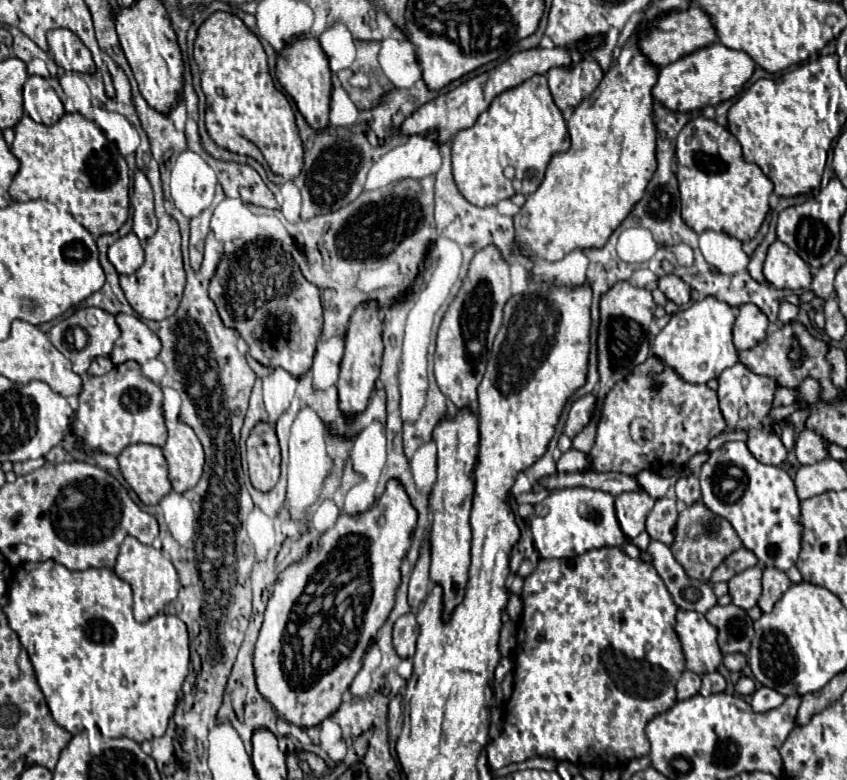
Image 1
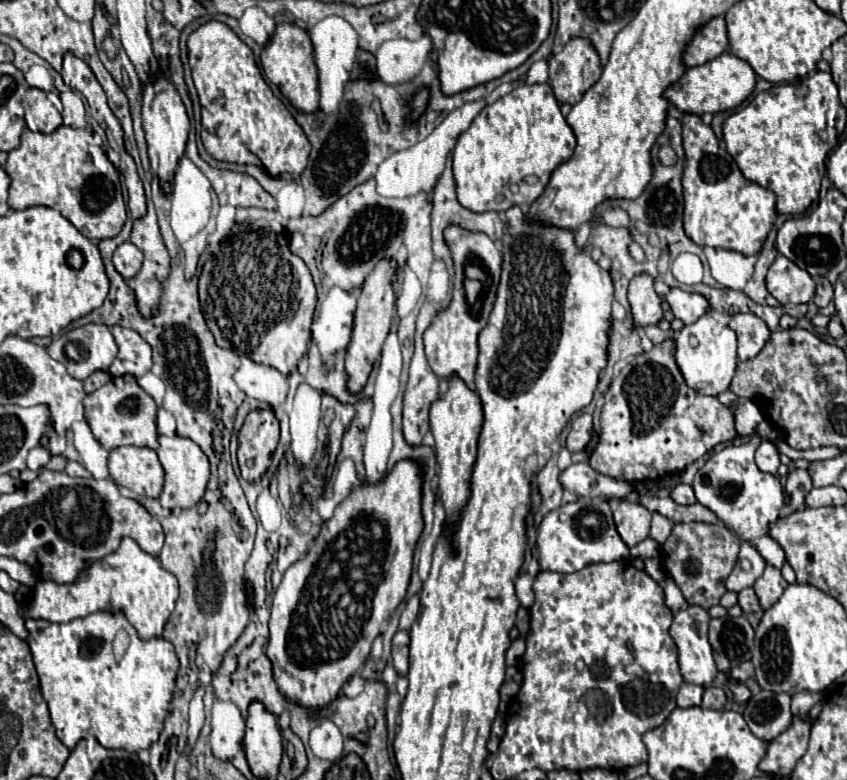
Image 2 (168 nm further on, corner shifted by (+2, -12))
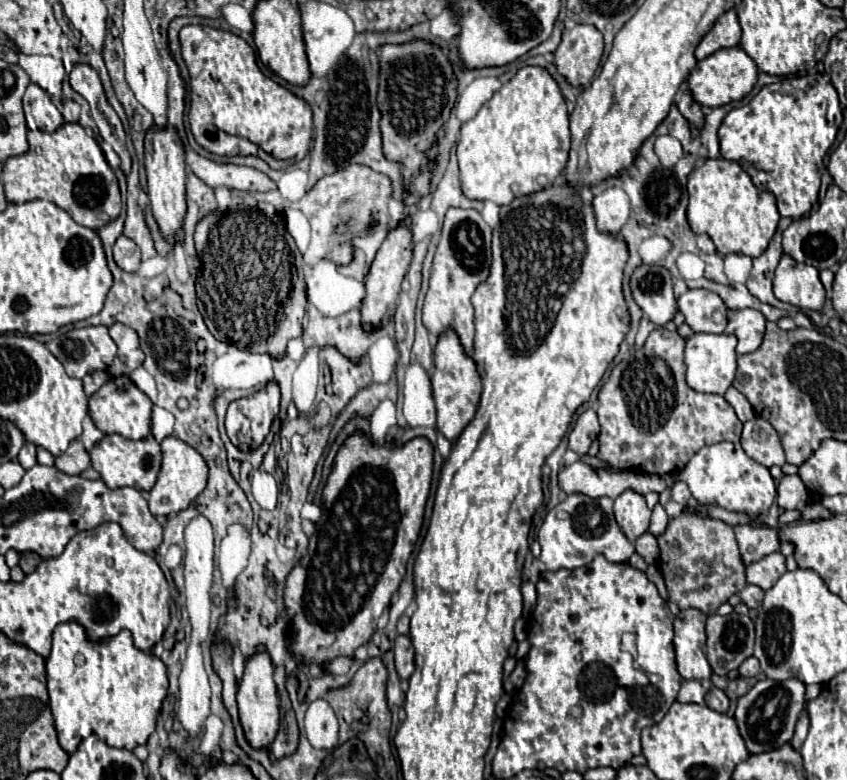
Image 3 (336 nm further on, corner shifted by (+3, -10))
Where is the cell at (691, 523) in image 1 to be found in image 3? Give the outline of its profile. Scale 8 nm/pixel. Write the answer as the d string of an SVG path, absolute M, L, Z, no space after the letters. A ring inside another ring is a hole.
M687 511L669 521L667 531L659 537L659 547L661 573L665 577L671 601L675 601L681 609L695 607L705 615L715 613L721 603L747 585L745 565L741 563L733 529L723 521L699 517Z

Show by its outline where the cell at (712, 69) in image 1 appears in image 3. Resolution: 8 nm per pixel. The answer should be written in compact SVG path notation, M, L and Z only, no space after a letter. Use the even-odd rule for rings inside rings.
M729 47L729 49L719 49L707 59L699 61L695 69L687 77L689 91L693 99L703 105L703 107L721 107L731 101L741 101L745 95L751 93L753 85L757 83L757 65L753 59L741 49L741 47Z

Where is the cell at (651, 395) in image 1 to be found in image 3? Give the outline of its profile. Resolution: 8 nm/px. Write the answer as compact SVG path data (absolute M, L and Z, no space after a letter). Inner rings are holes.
M655 329L645 345L637 349L629 359L623 359L611 371L607 383L599 391L599 453L597 457L613 469L627 469L639 473L679 473L689 459L705 445L731 441L739 443L743 423L737 419L733 407L721 395L697 393L685 383L685 365L683 365L685 341L677 331Z

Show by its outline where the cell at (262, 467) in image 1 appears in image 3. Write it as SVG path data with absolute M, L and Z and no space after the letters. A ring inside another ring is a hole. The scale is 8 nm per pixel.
M275 381L267 383L261 391L245 399L233 401L227 409L225 419L231 443L243 453L257 449L265 441L277 413L279 413L279 387Z

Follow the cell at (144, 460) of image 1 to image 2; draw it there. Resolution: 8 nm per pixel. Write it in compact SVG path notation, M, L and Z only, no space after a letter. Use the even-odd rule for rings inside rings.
M118 447L110 451L108 457L108 471L114 483L134 491L140 497L158 497L162 491L162 465L158 465L158 455L154 449L146 447Z

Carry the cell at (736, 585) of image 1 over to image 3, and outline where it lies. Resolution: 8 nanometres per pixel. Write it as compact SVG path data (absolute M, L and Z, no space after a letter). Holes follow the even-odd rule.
M747 585L741 593L739 593L741 601L749 607L749 609L759 609L761 601L763 601L763 591L757 585Z

